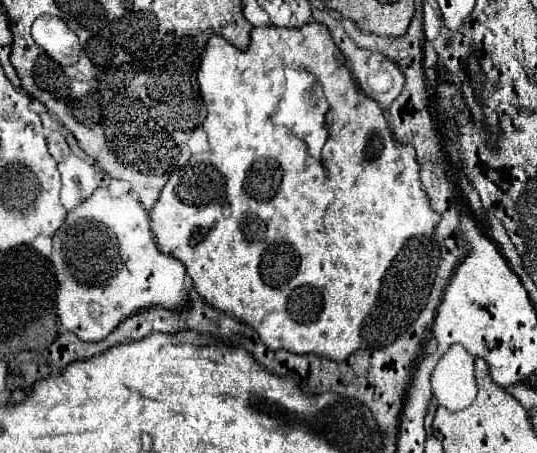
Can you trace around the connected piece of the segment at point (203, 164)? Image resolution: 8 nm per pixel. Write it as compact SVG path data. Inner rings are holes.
M308 23L298 29L258 27L252 31L252 41L246 51L236 49L220 35L212 35L208 39L202 59L200 59L198 85L200 85L202 101L208 109L208 115L206 115L206 121L202 127L208 133L210 149L206 153L192 155L192 159L184 165L184 169L178 169L176 177L170 179L166 183L166 187L162 189L160 199L156 201L152 215L150 215L150 227L156 237L158 249L166 255L176 257L180 263L184 263L186 273L190 275L196 293L208 305L212 305L228 315L234 315L236 319L254 327L254 331L258 331L260 339L270 349L286 349L286 351L300 353L300 355L314 353L314 355L328 357L334 361L344 361L350 353L354 353L358 349L382 349L382 347L386 347L386 343L388 345L394 343L402 335L402 329L404 329L402 319L400 319L400 305L394 305L394 299L406 297L408 305L410 305L410 293L404 291L402 285L416 281L416 277L420 277L420 275L426 277L428 273L434 273L438 267L438 245L436 245L434 233L432 233L434 225L438 223L438 213L434 213L430 209L428 197L420 185L414 149L408 145L400 145L390 135L382 109L370 97L362 95L362 91L356 87L356 83L352 81L350 69L346 65L346 59L340 53L340 49L334 45L328 29L318 23ZM304 91L312 91L316 107L308 107L308 103L302 99Z

